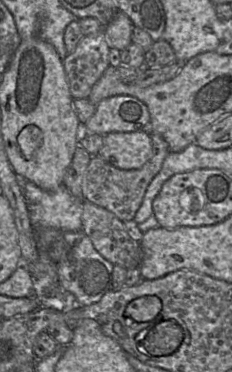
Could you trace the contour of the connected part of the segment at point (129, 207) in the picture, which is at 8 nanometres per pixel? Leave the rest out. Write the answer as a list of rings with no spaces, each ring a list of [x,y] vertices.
[[[150,133],[152,156],[140,169],[122,170],[104,161],[100,156],[92,156],[82,183],[83,199],[112,212],[121,221],[133,220],[140,208],[148,186],[159,173],[168,155],[167,142],[157,133]]]

